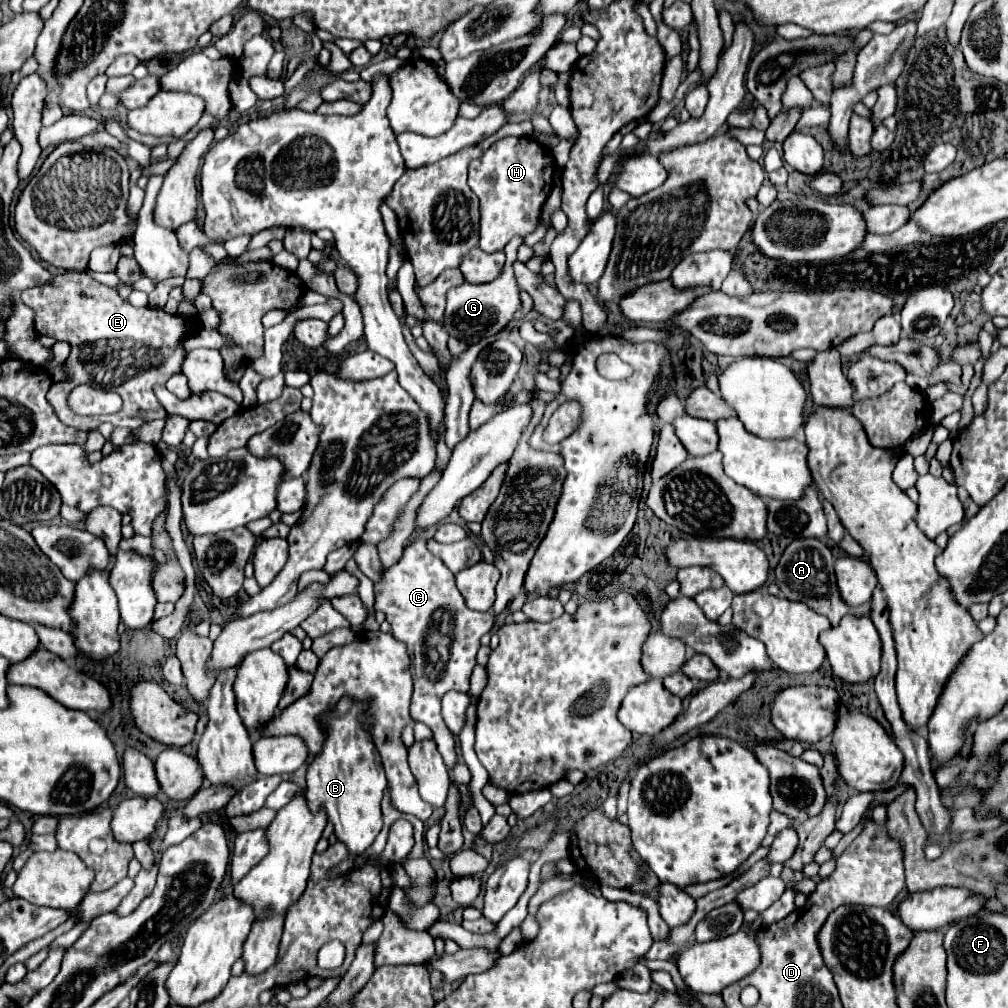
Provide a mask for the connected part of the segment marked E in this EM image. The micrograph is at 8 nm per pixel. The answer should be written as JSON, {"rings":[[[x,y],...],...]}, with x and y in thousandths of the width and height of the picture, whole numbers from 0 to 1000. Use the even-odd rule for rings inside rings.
{"rings":[[[79,269],[54,271],[54,283],[42,283],[22,289],[22,301],[34,309],[34,324],[38,330],[56,338],[67,338],[71,342],[67,362],[71,362],[71,380],[91,382],[97,386],[111,386],[119,390],[123,402],[119,410],[107,414],[79,414],[67,404],[69,382],[52,382],[48,388],[48,400],[54,404],[62,420],[91,428],[95,422],[107,418],[113,424],[137,426],[141,420],[163,416],[165,408],[153,392],[153,382],[163,382],[171,372],[181,368],[181,360],[187,352],[181,338],[194,326],[194,316],[183,316],[181,313],[169,313],[163,307],[135,307],[127,299],[121,299],[113,285],[97,281]]]}

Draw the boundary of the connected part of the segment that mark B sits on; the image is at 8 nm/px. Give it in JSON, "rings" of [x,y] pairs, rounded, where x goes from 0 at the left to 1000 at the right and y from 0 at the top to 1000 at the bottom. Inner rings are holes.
{"rings":[[[339,693],[333,703],[321,711],[317,711],[317,715],[323,719],[323,737],[319,741],[319,747],[308,757],[306,767],[304,767],[304,795],[306,795],[306,803],[310,807],[315,807],[317,803],[323,805],[325,809],[325,816],[331,818],[331,828],[337,836],[343,838],[345,846],[349,850],[361,848],[367,838],[371,836],[373,828],[379,822],[379,791],[381,791],[381,783],[383,783],[383,769],[379,763],[379,755],[377,749],[373,747],[373,741],[369,739],[367,731],[359,725],[357,715],[361,713],[361,705],[363,699],[359,697],[349,697],[345,693]]]}

